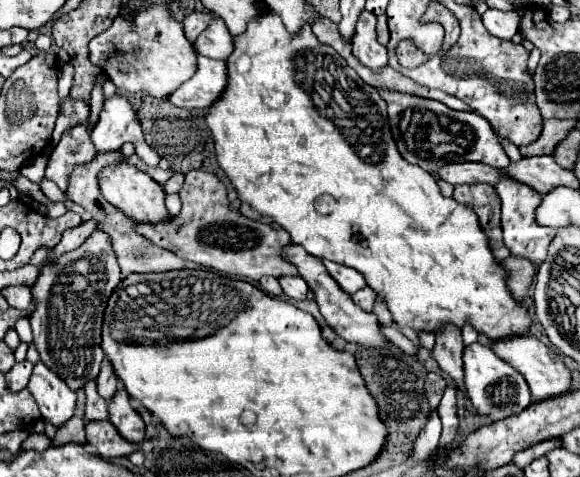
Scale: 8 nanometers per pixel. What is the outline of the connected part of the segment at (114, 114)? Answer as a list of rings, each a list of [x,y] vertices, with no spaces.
[[[112,95],[110,99],[104,99],[98,123],[92,129],[92,141],[98,153],[120,151],[120,147],[130,141],[136,147],[136,155],[146,165],[156,167],[160,161],[160,157],[146,145],[136,111],[124,95]]]

